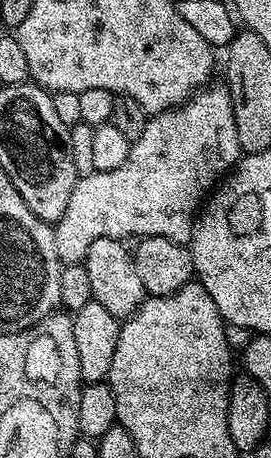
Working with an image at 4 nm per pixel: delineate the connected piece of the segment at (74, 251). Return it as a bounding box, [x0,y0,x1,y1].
[53,85,243,264]

